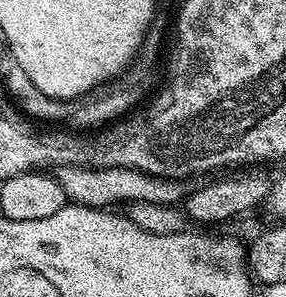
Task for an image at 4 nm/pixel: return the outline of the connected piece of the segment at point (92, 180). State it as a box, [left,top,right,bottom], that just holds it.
[55,165,186,210]

